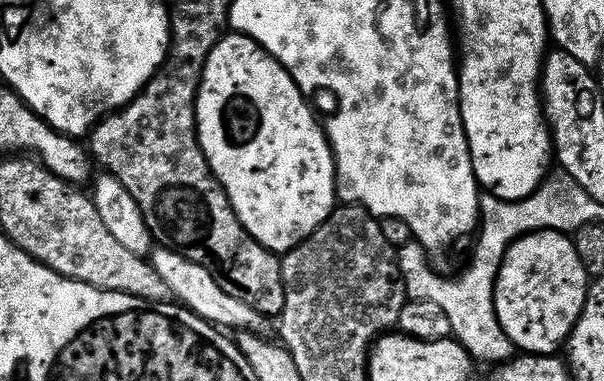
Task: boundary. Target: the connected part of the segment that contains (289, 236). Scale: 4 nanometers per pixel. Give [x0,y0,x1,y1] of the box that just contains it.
[195,31,337,254]

